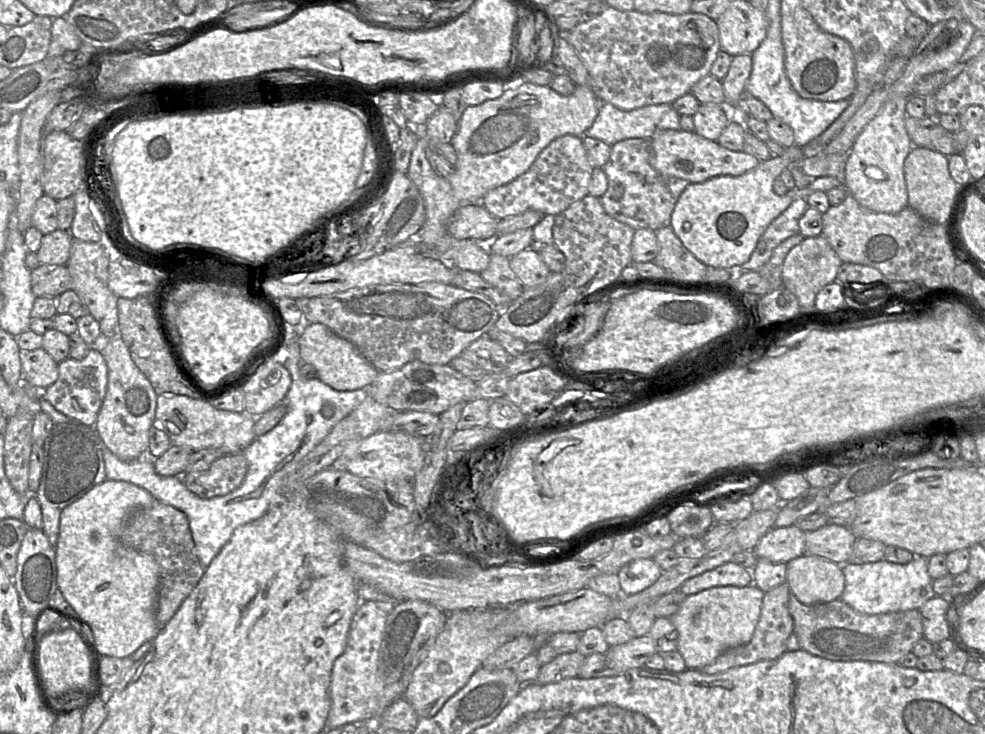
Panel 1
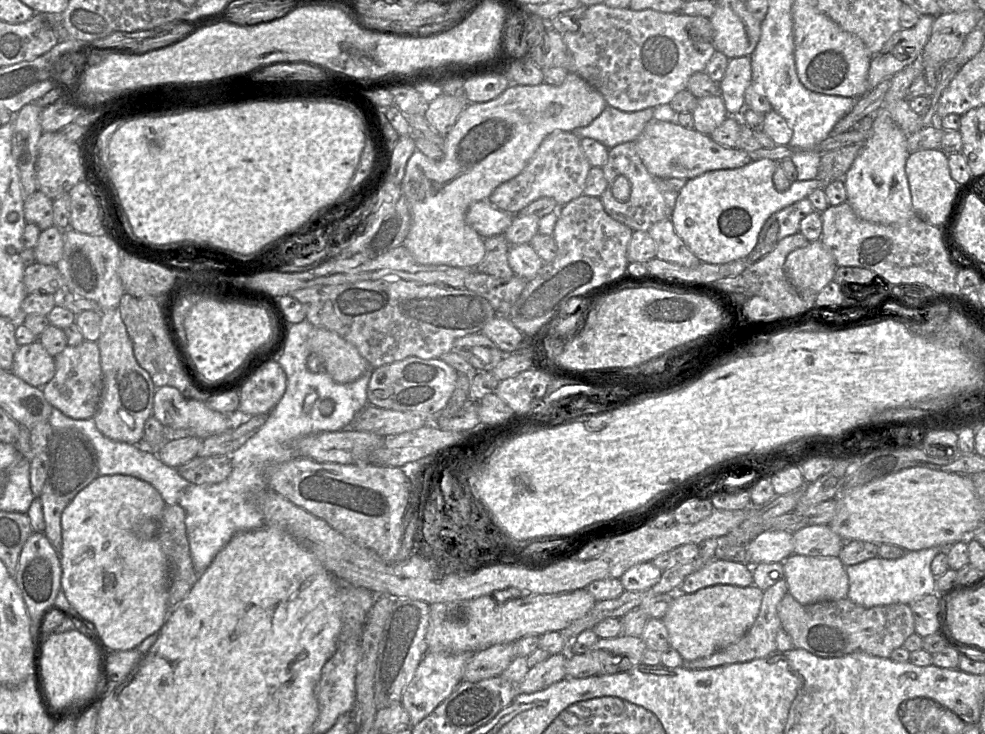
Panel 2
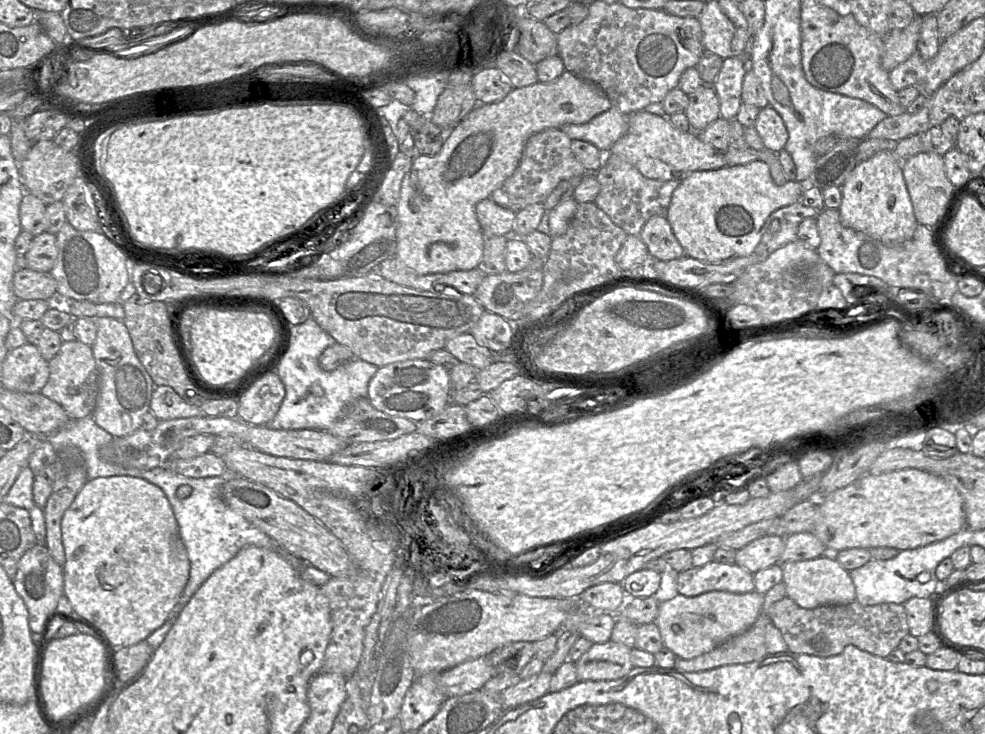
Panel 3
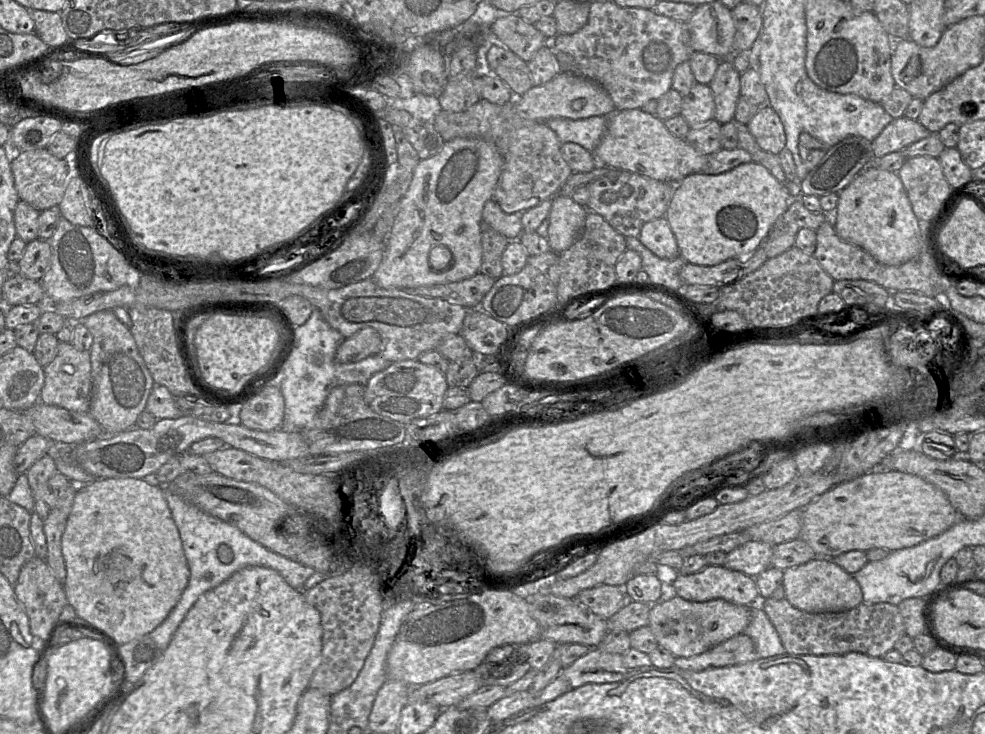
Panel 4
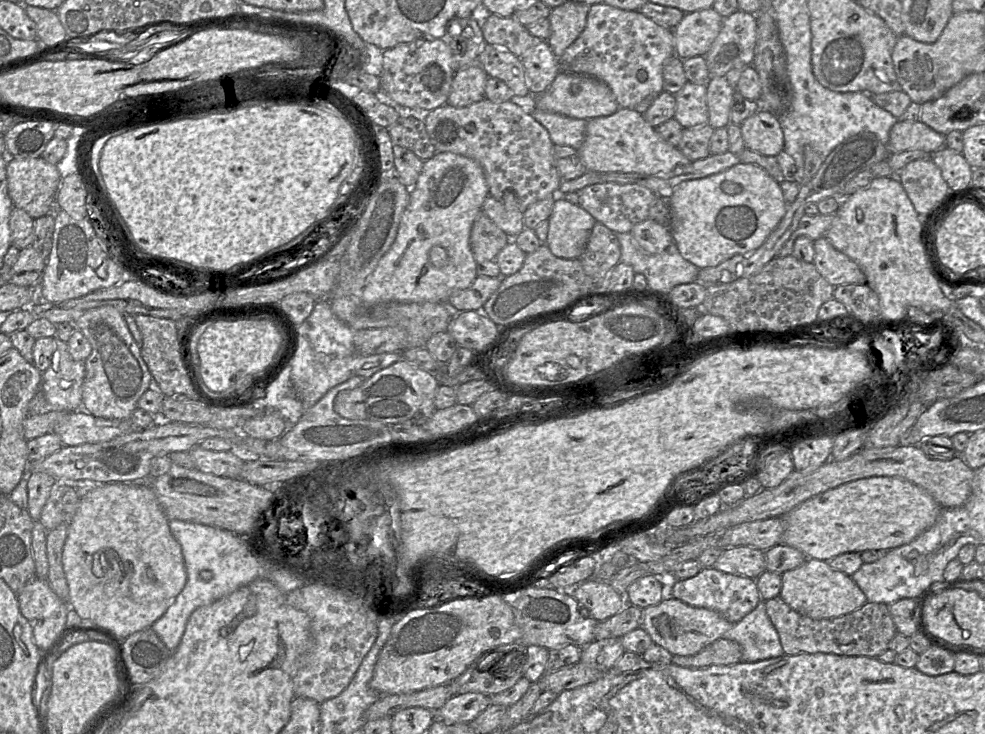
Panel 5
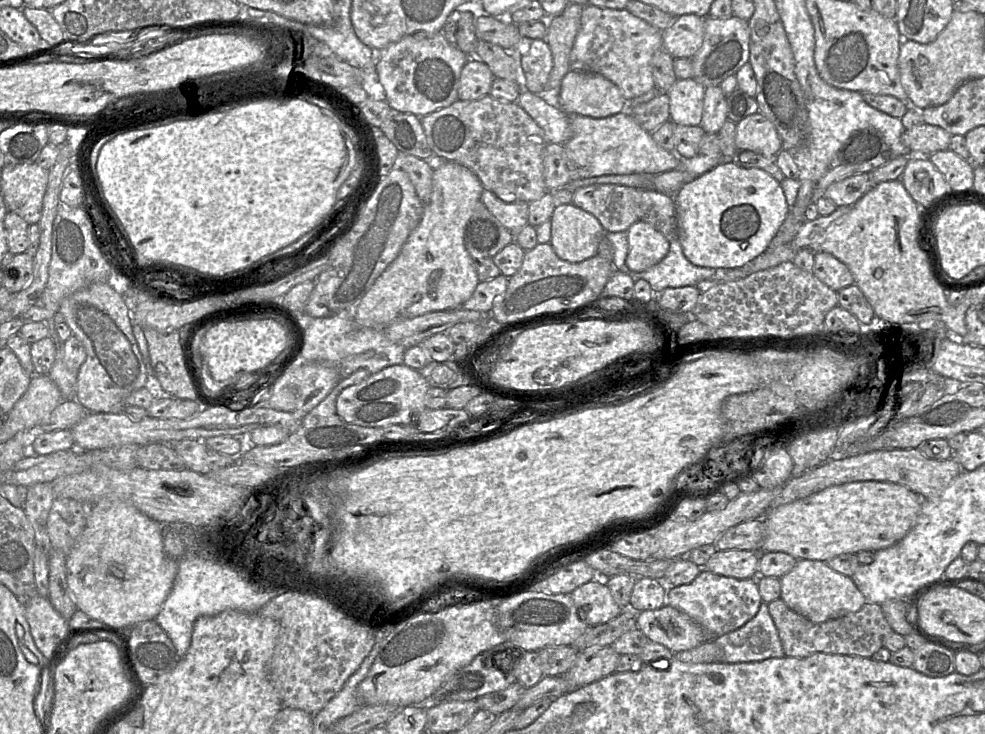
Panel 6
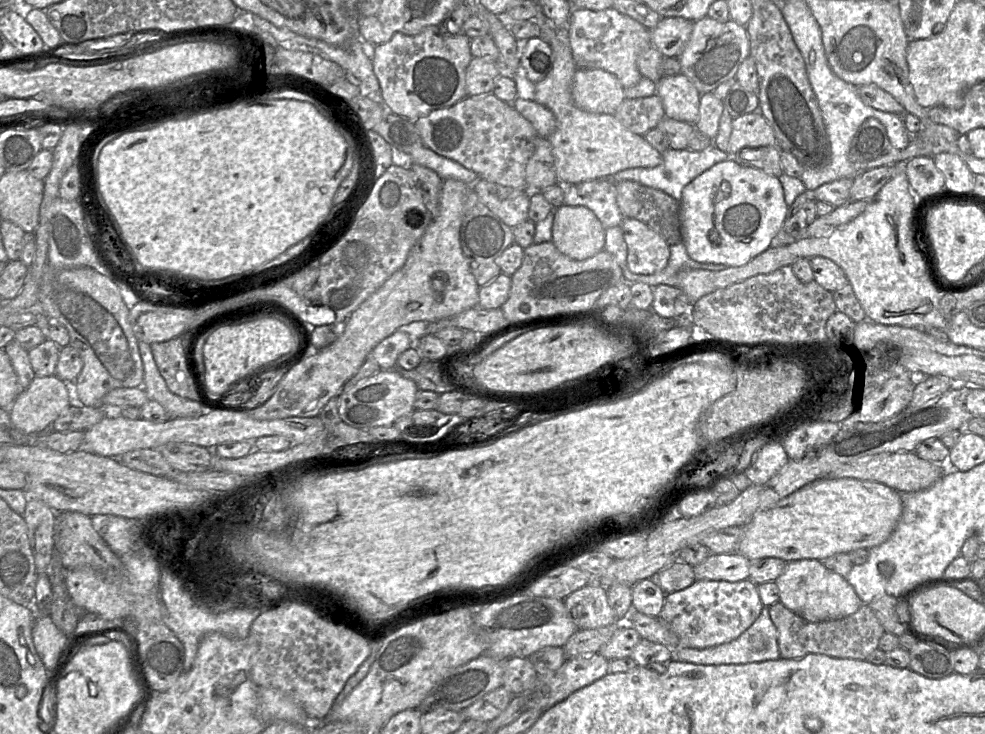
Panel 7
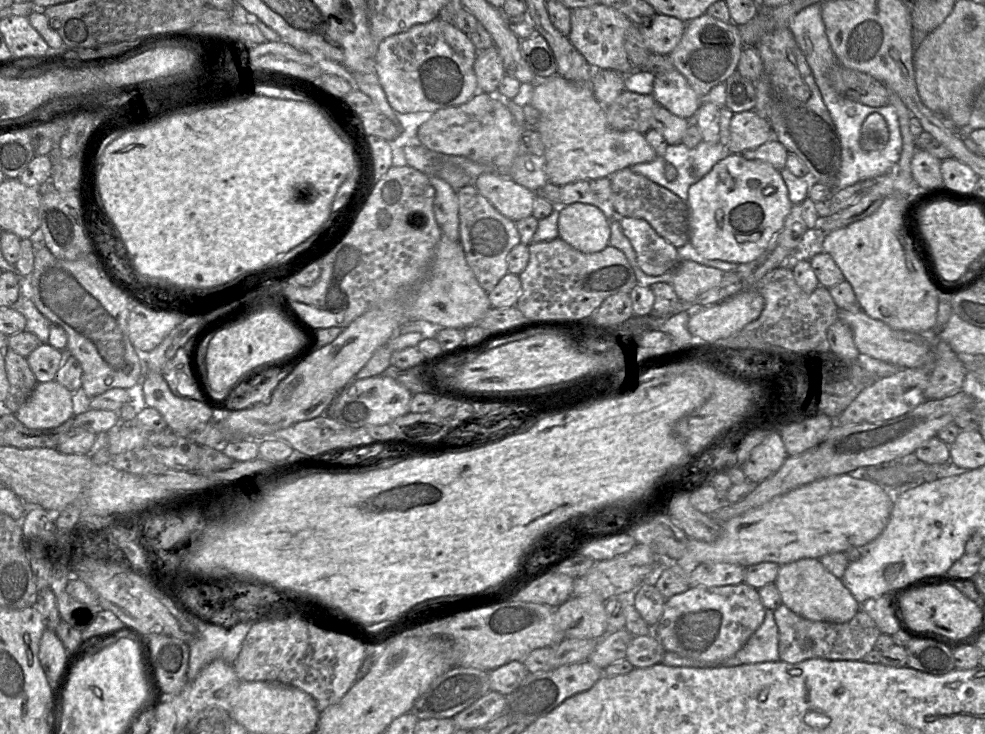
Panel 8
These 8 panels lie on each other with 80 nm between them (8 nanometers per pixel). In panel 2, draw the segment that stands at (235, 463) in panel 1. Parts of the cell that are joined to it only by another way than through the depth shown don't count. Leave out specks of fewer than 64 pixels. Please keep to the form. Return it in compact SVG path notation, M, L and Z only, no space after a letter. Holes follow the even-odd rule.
M196 456L177 468L179 474L192 484L216 484L224 481L232 471L229 456Z

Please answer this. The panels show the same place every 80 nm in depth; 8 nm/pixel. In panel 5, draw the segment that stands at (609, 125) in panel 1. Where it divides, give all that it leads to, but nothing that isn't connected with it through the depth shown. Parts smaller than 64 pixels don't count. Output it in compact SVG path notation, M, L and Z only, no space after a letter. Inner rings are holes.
M528 95L528 98L521 102L530 110L532 117L547 129L554 145L571 146L576 150L580 148L585 137L588 120L539 110L534 106L532 95Z

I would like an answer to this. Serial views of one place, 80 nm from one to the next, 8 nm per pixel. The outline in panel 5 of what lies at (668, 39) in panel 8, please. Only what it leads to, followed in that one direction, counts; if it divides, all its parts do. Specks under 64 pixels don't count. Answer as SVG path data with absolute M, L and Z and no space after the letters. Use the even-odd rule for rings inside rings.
M712 7L685 14L672 29L675 55L682 60L705 56L722 28L723 19Z

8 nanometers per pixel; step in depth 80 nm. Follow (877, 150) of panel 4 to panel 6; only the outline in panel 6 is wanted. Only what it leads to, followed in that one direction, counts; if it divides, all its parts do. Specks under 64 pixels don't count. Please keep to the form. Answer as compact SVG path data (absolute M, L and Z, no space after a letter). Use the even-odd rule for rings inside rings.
M923 122L906 129L901 141L915 156L930 156L937 151L948 150L951 137L946 130Z

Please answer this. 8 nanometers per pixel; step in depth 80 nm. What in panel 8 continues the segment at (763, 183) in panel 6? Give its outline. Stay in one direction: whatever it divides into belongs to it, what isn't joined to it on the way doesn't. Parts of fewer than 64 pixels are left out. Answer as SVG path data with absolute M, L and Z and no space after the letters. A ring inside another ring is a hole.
M728 154L688 189L689 243L704 258L737 264L752 262L783 227L792 203L780 171L761 160Z

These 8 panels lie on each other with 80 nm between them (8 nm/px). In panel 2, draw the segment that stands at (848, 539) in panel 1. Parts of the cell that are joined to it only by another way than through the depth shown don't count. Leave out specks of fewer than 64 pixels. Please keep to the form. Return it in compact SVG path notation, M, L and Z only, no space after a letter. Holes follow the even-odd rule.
M808 525L793 533L794 554L838 557L845 541L829 525Z

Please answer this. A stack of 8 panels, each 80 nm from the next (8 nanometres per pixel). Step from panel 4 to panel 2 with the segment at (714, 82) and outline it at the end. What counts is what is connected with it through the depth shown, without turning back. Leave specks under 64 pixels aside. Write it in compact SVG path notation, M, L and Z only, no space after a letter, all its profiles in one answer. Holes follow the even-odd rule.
M749 56L732 58L724 77L719 82L720 95L729 116L738 116L745 109L744 93L752 83L751 59Z

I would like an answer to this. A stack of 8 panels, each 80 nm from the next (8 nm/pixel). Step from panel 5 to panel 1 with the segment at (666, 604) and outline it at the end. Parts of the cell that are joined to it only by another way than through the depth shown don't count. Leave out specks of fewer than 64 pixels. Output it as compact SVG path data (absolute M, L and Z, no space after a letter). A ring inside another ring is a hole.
M751 582L745 587L716 586L686 596L680 609L669 618L678 632L677 651L683 656L687 668L702 669L713 663L725 651L748 643L760 618L764 594L755 582Z

